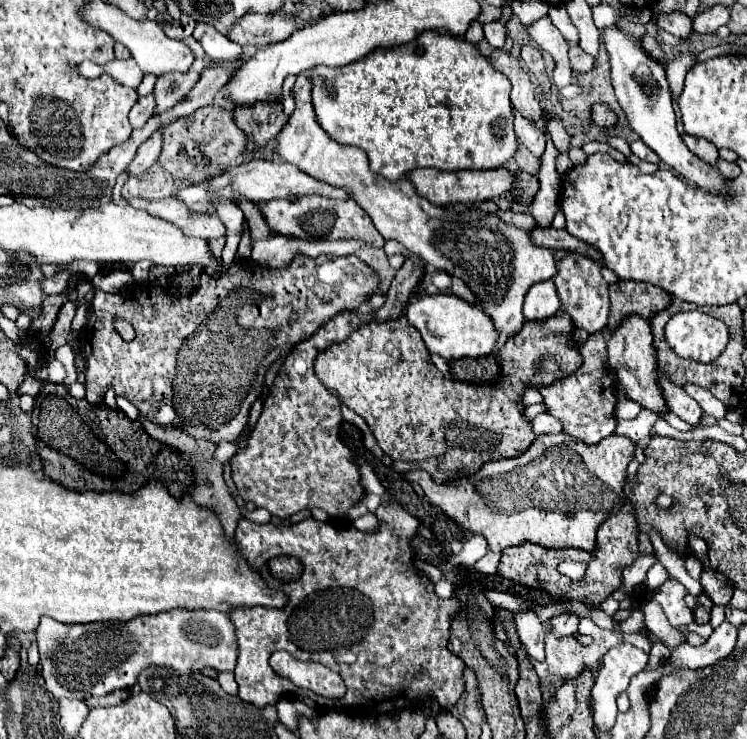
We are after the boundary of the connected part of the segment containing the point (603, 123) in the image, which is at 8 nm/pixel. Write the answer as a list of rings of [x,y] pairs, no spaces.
[[[594,105],[594,109],[592,109],[592,121],[598,127],[614,127],[616,125],[616,115],[610,111],[608,105]]]

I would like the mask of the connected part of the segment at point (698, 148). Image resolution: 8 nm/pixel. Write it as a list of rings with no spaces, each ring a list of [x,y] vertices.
[[[682,135],[682,139],[684,139],[686,147],[688,147],[696,157],[704,159],[704,161],[710,163],[710,165],[716,163],[716,159],[718,159],[718,149],[716,149],[710,141],[700,139],[700,137],[692,137],[692,135]]]

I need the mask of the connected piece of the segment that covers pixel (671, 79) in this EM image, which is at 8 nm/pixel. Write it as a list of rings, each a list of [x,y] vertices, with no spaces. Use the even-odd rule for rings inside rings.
[[[684,53],[674,57],[668,65],[666,65],[666,79],[668,79],[668,87],[672,93],[672,99],[678,99],[678,95],[684,89],[684,77],[688,73],[688,69],[696,63],[696,55],[694,53]]]

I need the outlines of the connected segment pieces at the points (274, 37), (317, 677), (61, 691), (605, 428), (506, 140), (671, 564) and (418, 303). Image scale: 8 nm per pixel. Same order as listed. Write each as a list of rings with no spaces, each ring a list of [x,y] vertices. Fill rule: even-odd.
[[[248,13],[232,25],[228,39],[244,47],[258,49],[270,43],[278,43],[282,39],[288,39],[294,31],[302,27],[306,27],[304,21],[284,15],[284,13],[274,13],[274,15]]]
[[[276,651],[269,659],[269,664],[282,677],[288,677],[294,685],[310,689],[322,697],[342,697],[344,695],[344,681],[342,677],[320,665],[320,663],[306,663],[294,659],[286,651]]]
[[[168,611],[160,615],[146,615],[132,619],[130,623],[86,623],[86,625],[66,625],[50,617],[42,617],[38,635],[40,665],[48,691],[54,699],[88,699],[92,695],[108,695],[116,689],[130,689],[138,675],[150,665],[164,665],[190,675],[192,671],[202,671],[206,667],[214,671],[234,671],[238,659],[238,639],[234,623],[228,615],[218,611]]]
[[[602,333],[590,335],[584,345],[576,345],[576,347],[584,357],[582,367],[574,375],[560,379],[558,383],[552,383],[550,387],[538,389],[538,391],[544,397],[544,405],[548,413],[562,421],[566,435],[572,435],[588,445],[594,445],[604,437],[612,435],[616,429],[616,419],[614,419],[616,395],[614,393],[618,389],[618,383],[606,369],[608,357],[606,357],[606,339]]]
[[[426,31],[426,35],[420,35],[420,39],[414,39],[414,43],[406,43],[402,47],[392,47],[390,51],[374,51],[374,55],[366,55],[366,59],[354,61],[344,67],[314,67],[308,73],[312,81],[312,105],[316,113],[318,125],[340,145],[354,145],[366,151],[370,169],[388,181],[402,179],[408,171],[416,167],[436,167],[440,171],[458,171],[458,169],[498,169],[504,163],[508,163],[514,153],[518,151],[516,133],[512,127],[512,103],[510,103],[510,81],[506,75],[496,71],[490,61],[478,51],[476,45],[456,39],[452,35],[440,35],[436,31]]]
[[[652,531],[649,534],[649,538],[655,549],[657,559],[666,568],[669,575],[682,583],[691,595],[698,596],[700,592],[703,592],[700,581],[693,579],[688,574],[685,569],[684,560],[665,545],[660,535]]]
[[[444,293],[420,295],[406,307],[406,317],[420,331],[426,347],[430,351],[436,351],[448,361],[462,357],[490,355],[500,337],[492,319],[482,309],[466,303],[456,295],[444,295]]]

